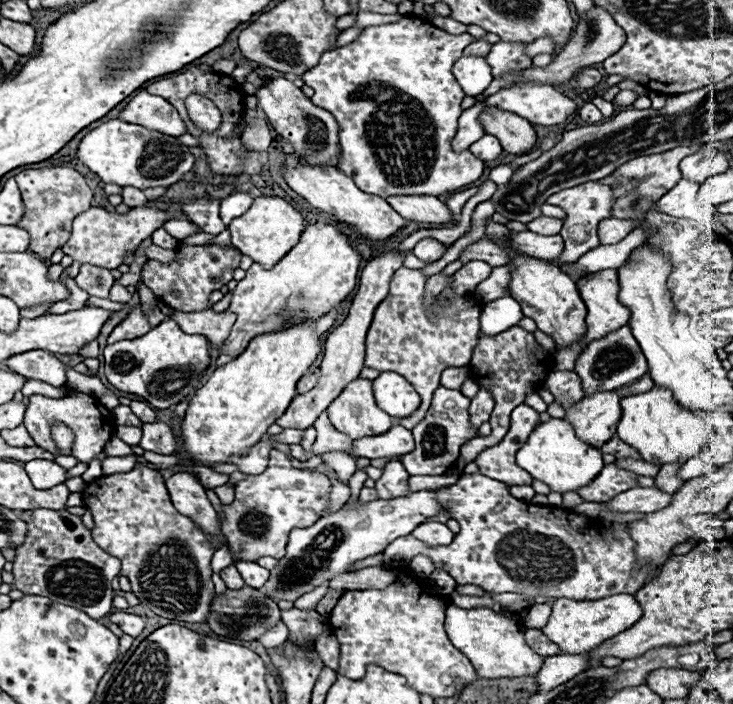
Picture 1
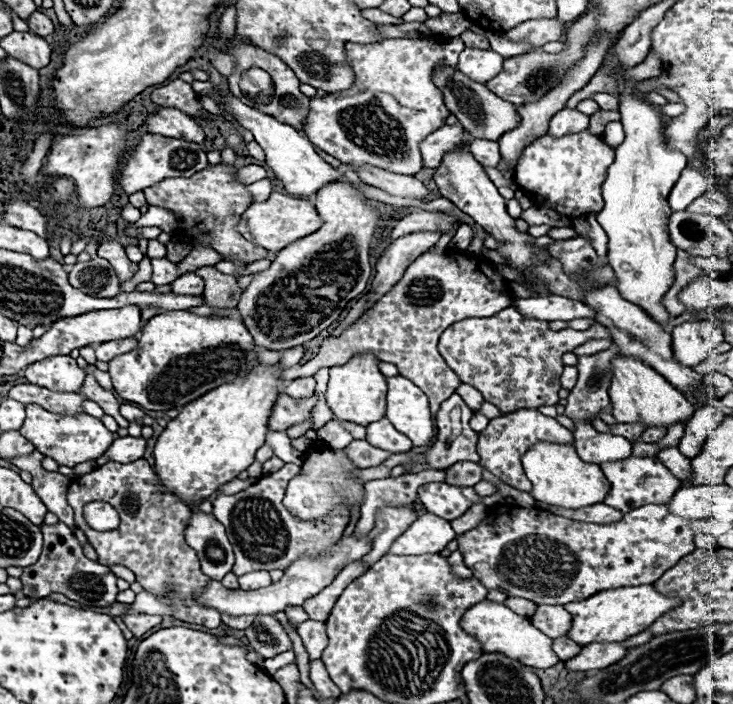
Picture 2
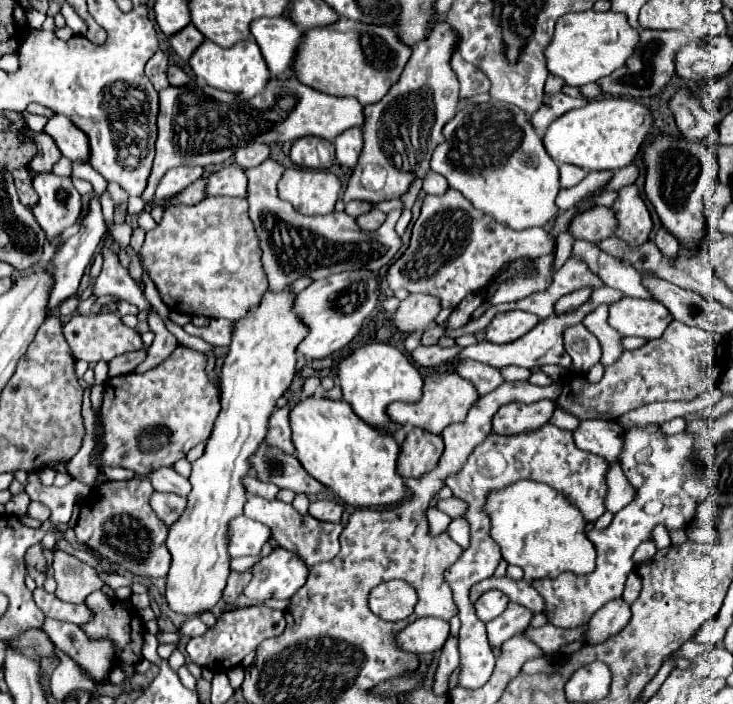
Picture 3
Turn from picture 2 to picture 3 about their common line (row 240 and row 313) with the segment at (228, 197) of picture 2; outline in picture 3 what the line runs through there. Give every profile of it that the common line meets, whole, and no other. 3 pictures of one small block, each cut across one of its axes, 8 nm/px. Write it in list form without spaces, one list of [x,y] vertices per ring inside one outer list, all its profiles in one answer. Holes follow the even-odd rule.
[[[206,196],[194,206],[166,208],[162,222],[146,232],[140,248],[142,264],[170,310],[188,316],[240,320],[262,302],[268,284],[246,208],[244,198]]]

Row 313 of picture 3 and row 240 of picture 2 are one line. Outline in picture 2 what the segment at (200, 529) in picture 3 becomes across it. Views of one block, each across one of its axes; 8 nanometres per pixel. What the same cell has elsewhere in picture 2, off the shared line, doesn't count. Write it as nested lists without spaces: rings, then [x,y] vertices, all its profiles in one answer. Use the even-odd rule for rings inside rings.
[[[272,192],[266,202],[252,202],[248,206],[248,210],[242,214],[236,229],[248,241],[254,242],[270,252],[280,252],[290,242],[316,232],[320,226],[322,226],[322,218],[318,216],[316,208],[310,202],[290,196],[290,194]]]

